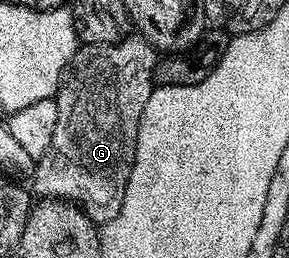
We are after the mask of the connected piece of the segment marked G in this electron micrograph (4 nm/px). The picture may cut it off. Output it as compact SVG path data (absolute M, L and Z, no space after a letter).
M122 36L109 45L81 45L78 48L61 78L61 87L55 98L59 119L55 119L55 135L51 135L51 147L47 147L31 173L32 188L35 193L37 188L38 198L68 199L78 205L98 227L115 219L115 215L119 215L119 207L123 207L123 195L133 170L139 119L155 88L153 72L159 54L153 46L148 45L144 37L132 36Z

